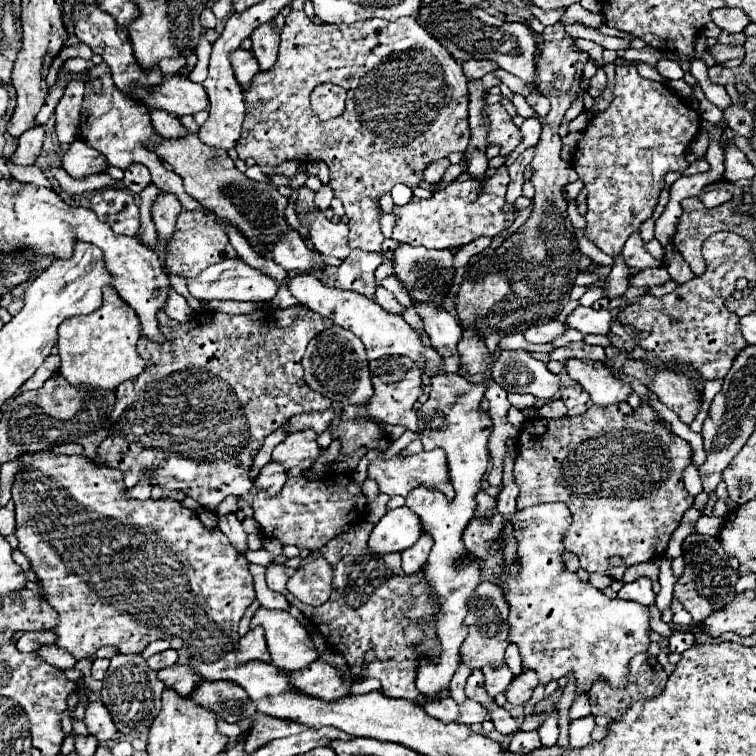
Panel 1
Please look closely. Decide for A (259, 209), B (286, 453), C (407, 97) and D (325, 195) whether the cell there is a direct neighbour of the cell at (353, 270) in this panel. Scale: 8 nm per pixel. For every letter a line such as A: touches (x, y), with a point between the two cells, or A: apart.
A: apart
B: apart
C: touches (367, 251)
D: apart

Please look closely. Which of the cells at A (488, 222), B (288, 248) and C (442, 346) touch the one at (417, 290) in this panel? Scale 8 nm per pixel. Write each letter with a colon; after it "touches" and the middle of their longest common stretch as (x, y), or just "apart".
A: touches (425, 246)
B: apart
C: touches (431, 301)

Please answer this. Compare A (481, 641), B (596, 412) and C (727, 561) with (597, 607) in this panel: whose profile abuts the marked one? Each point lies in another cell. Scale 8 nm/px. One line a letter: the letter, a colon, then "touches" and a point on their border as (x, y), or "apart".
A: touches (508, 613)
B: touches (553, 502)
C: apart

